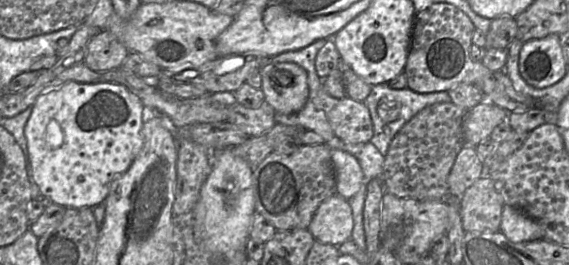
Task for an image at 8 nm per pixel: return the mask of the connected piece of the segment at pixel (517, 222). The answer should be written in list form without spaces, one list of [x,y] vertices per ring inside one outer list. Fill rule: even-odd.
[[[504,205],[500,232],[513,243],[543,239],[541,227],[521,210]]]

